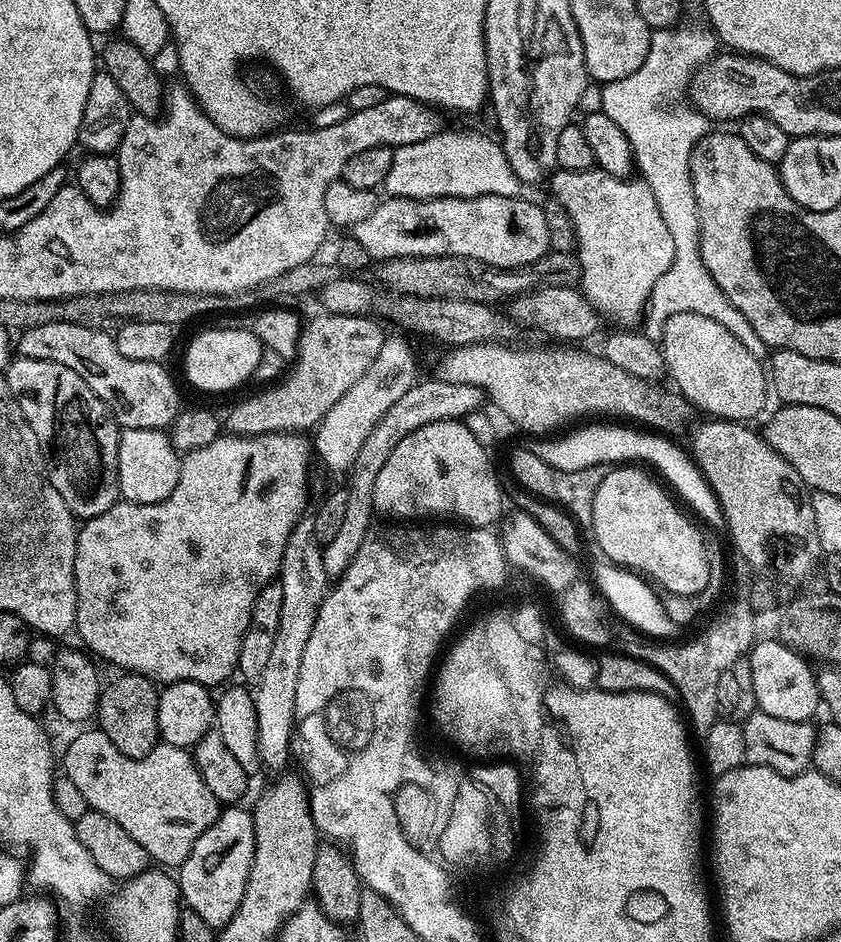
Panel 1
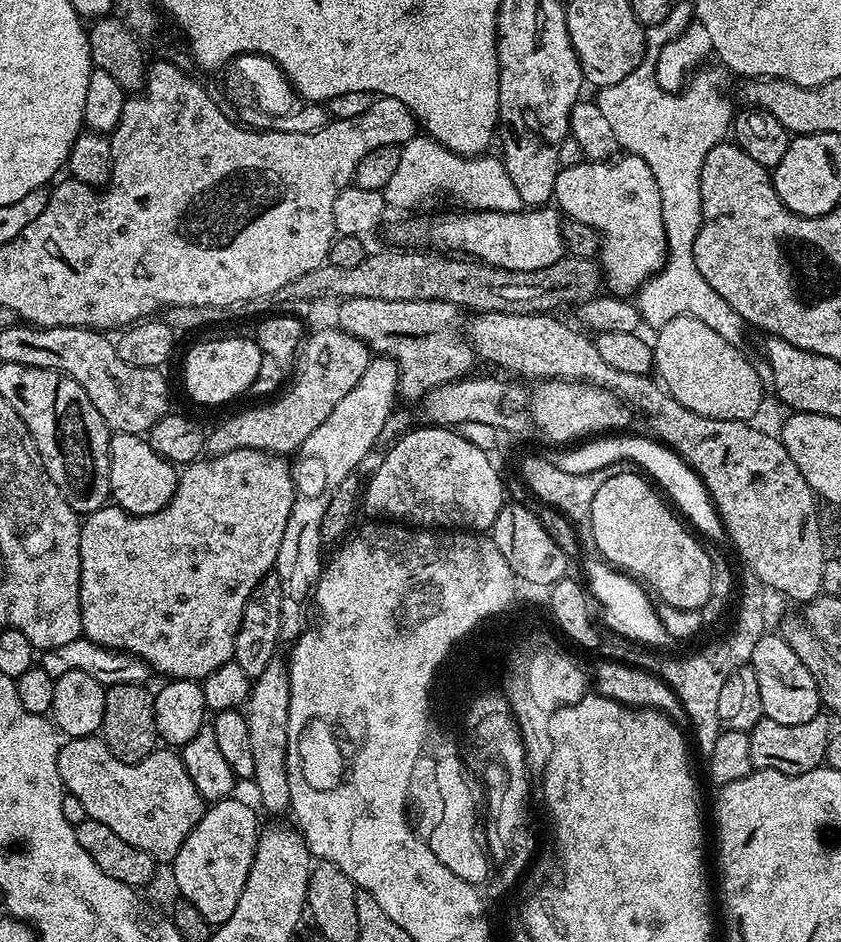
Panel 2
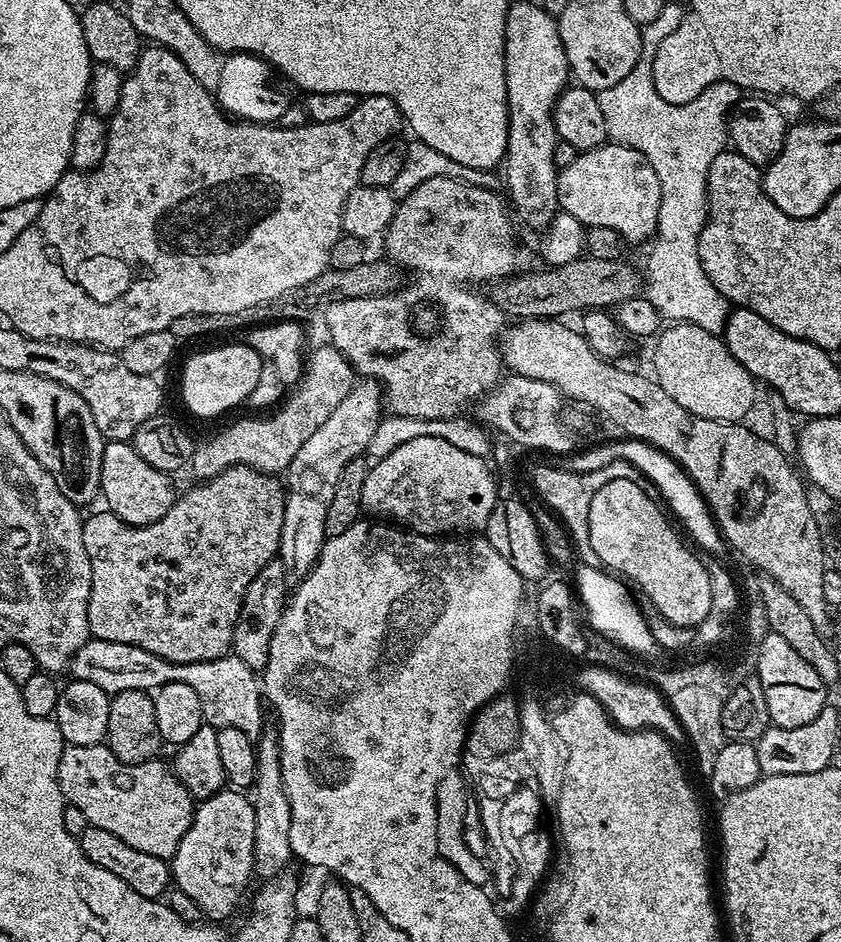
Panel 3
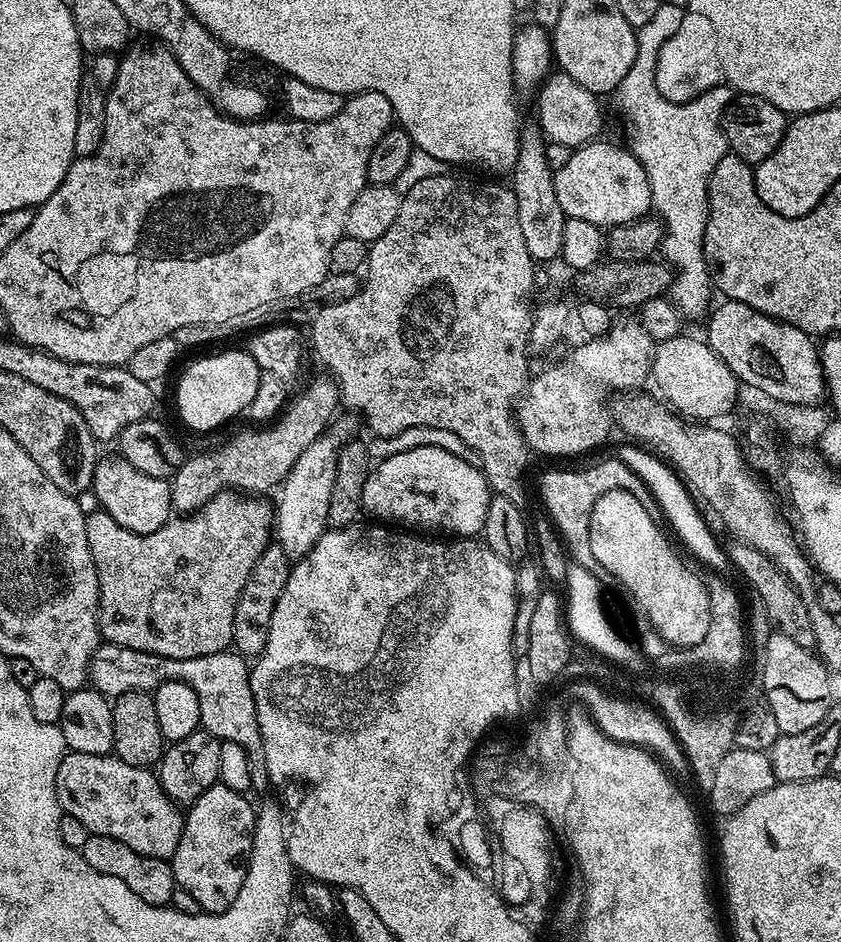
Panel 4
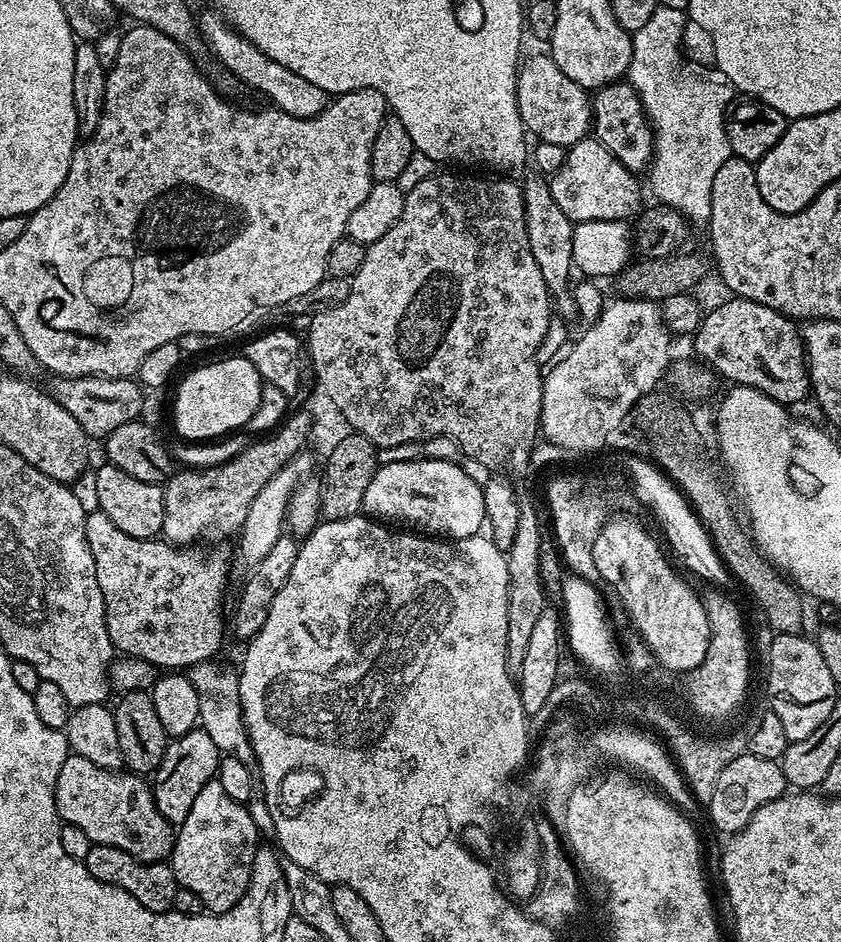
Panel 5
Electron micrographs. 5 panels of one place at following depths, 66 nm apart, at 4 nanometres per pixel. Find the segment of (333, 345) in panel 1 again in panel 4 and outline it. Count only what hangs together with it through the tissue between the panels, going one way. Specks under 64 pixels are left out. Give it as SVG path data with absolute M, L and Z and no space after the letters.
M331 378L323 379L314 381L267 426L252 426L249 432L240 432L209 452L189 455L170 481L173 509L180 514L196 512L220 492L235 490L245 494L268 494L272 487L273 491L283 484L294 462L298 462L302 450L306 450L310 442L329 431L328 423L331 422L336 407L341 407L340 390L336 387L336 381Z

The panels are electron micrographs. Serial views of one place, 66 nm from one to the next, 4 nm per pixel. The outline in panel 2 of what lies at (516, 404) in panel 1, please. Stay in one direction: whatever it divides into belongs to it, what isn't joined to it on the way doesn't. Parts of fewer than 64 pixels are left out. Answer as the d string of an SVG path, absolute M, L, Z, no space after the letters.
M542 380L530 392L531 399L526 407L532 417L533 425L544 436L552 440L568 440L564 442L580 442L597 434L612 434L624 430L634 417L620 397L614 395L609 388L600 388L597 384L586 384L583 380Z

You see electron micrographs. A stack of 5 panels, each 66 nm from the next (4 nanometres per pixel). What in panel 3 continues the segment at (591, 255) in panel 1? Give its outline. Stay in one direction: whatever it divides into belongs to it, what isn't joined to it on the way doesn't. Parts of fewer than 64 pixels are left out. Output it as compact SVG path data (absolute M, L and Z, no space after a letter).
M609 142L589 152L581 152L574 158L574 162L570 162L570 166L559 169L556 185L561 209L574 214L574 218L581 220L585 226L610 227L629 245L655 237L662 190L658 186L658 174L654 174L654 166L650 166L650 162L638 150Z

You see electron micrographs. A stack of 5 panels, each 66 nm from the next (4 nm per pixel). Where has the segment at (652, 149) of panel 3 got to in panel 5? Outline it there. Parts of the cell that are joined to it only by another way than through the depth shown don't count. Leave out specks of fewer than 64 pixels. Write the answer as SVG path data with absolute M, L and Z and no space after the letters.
M684 14L677 15L673 20L676 21L672 24L672 32L652 33L653 25L647 24L642 26L642 30L631 33L632 57L626 80L638 94L644 113L648 115L648 121L652 123L654 151L650 173L652 172L652 192L657 196L655 199L682 213L689 225L704 226L712 217L710 202L712 201L714 174L718 174L722 162L726 162L732 156L730 142L726 138L724 129L724 117L733 103L734 89L723 78L707 80L706 77L695 76L694 73L687 72L683 68L684 31L690 20Z

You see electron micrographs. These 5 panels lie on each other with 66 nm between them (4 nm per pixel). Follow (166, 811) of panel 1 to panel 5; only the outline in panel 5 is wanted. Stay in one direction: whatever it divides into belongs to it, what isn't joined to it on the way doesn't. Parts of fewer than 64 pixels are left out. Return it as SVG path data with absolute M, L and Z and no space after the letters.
M69 754L62 762L62 770L58 770L56 809L63 823L78 826L93 844L118 846L118 850L126 850L126 854L134 854L134 858L147 864L171 857L176 841L174 825L162 818L162 810L158 810L149 781L143 775L99 768L90 758Z

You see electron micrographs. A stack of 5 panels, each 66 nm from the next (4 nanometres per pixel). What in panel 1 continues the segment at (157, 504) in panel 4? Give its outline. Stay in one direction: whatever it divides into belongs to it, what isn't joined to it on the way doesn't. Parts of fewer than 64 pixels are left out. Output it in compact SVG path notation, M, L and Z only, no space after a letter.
M125 428L121 431L118 442L118 486L120 500L128 500L131 504L153 504L162 502L174 494L174 486L178 486L181 453L172 444L172 437L167 431L159 428Z

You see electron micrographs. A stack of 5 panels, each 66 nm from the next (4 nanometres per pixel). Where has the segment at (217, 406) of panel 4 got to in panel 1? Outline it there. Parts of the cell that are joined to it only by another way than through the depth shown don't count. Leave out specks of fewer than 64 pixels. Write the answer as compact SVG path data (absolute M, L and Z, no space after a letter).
M242 326L208 328L189 342L184 352L184 376L200 392L232 392L255 377L258 358L262 358L264 350L258 338Z

